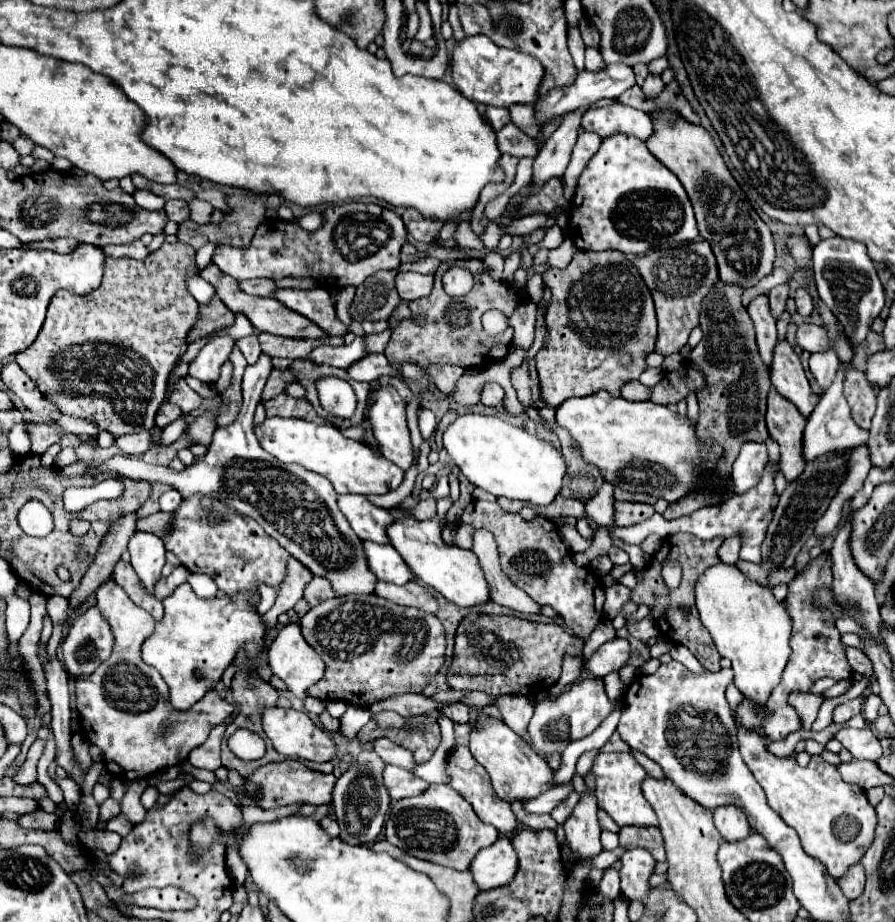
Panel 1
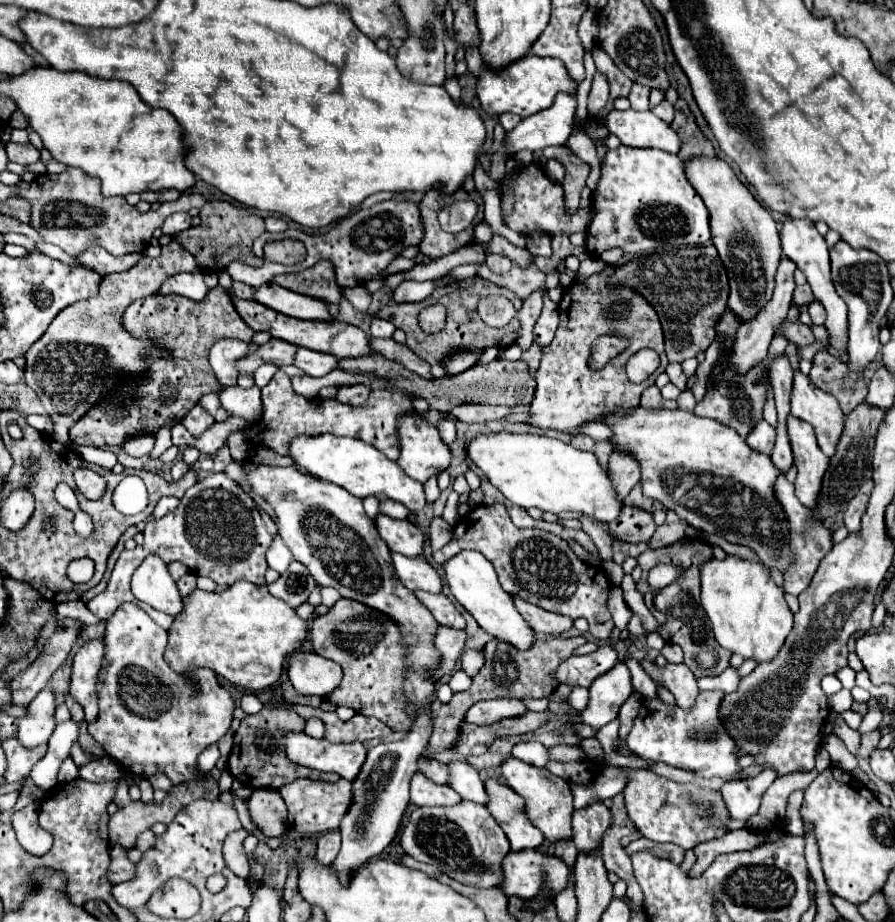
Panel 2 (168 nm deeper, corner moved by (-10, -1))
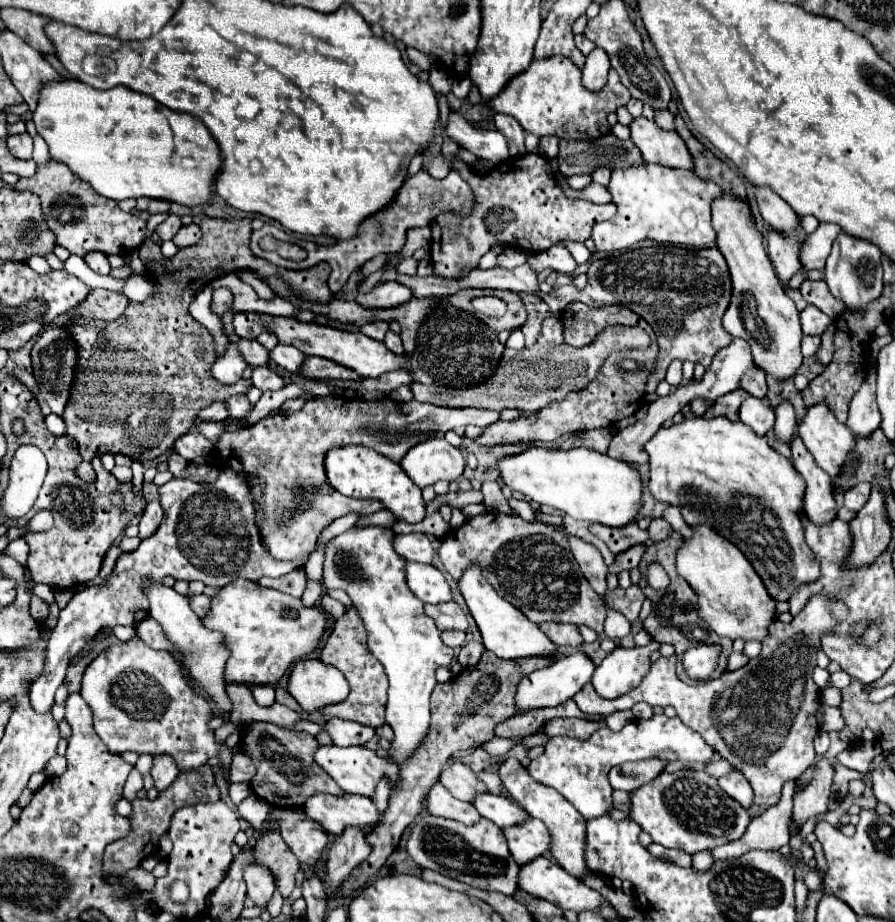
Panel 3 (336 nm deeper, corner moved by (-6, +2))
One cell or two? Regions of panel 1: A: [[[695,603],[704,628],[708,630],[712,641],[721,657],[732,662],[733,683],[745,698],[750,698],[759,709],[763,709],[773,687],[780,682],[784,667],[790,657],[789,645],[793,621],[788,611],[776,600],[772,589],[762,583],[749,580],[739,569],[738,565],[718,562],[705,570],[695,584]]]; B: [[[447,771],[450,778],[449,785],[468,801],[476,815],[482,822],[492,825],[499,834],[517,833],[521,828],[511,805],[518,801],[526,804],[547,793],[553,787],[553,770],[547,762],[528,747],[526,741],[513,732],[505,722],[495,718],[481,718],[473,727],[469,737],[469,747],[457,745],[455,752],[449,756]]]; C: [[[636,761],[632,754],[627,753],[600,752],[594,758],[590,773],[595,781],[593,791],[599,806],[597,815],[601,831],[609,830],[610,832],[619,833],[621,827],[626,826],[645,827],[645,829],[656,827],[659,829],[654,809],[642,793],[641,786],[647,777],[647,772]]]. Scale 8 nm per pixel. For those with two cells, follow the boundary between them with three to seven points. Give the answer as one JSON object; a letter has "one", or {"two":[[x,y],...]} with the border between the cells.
{"A":"one","B":{"two":[[469,747],[471,755],[487,773],[495,795],[510,805]]},"C":{"two":[[599,809],[603,809],[621,826]]}}

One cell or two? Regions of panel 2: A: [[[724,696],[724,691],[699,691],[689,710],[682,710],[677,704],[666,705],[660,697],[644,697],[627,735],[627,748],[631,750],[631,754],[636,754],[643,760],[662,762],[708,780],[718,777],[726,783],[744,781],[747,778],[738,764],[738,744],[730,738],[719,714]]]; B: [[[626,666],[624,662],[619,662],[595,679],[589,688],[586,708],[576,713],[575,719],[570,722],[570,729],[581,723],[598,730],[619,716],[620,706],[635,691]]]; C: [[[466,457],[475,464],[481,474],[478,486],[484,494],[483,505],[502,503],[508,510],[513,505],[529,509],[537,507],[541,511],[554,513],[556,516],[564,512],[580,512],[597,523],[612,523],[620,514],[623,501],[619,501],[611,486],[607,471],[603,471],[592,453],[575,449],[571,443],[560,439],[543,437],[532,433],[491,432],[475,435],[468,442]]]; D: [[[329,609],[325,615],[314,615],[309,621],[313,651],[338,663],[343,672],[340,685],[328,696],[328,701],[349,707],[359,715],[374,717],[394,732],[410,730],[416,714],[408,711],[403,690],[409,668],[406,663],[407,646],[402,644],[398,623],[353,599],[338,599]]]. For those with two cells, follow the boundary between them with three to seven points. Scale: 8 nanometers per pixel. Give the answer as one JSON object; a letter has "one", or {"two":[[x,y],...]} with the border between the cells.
{"A":"one","B":"one","C":{"two":[[481,475],[497,489],[513,504]]},"D":"one"}

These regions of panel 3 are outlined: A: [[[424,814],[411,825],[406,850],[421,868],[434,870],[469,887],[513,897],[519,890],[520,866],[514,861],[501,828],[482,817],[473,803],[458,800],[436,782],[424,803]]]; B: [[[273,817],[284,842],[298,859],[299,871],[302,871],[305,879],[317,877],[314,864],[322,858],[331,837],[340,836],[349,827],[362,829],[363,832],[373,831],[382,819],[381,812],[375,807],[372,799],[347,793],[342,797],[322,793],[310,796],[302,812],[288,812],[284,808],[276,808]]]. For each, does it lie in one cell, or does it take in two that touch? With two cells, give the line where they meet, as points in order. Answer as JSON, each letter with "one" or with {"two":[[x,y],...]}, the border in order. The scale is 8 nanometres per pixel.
{"A":{"two":[[425,812],[440,815],[447,819],[456,819],[466,825],[475,824],[482,817]]},"B":{"two":[[303,812],[312,817],[331,836]]}}

